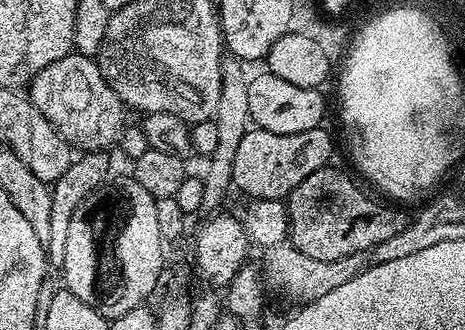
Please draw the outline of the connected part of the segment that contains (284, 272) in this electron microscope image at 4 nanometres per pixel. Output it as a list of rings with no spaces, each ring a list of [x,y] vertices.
[[[290,244],[266,247],[262,254],[262,279],[266,289],[271,294],[273,292],[277,297],[284,298],[287,302],[295,302],[294,304],[321,300],[321,296],[333,292],[333,288],[341,288],[341,284],[353,280],[353,276],[362,272],[369,262],[366,253],[341,256],[341,260],[313,260],[309,256],[297,252],[297,248]]]

